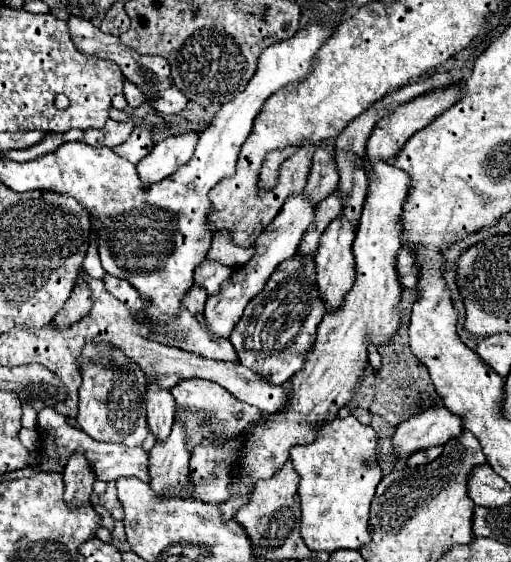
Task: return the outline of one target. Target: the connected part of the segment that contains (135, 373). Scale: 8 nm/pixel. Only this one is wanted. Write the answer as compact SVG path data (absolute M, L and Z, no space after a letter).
M85 345L83 357L79 357L79 367L83 373L83 383L79 389L79 415L77 425L95 441L111 441L123 445L141 445L149 435L147 429L147 379L145 373L133 361L127 361L119 349L111 349L111 345Z

